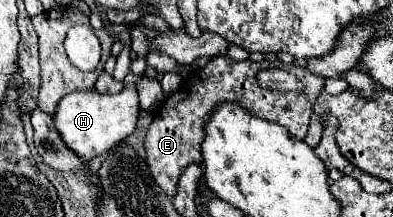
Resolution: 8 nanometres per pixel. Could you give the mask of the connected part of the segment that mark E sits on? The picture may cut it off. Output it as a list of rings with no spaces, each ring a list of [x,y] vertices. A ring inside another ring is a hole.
[[[218,55],[212,59],[204,69],[196,69],[190,77],[186,77],[176,93],[172,93],[154,113],[154,119],[148,127],[146,133],[146,161],[152,171],[154,181],[162,187],[168,197],[176,195],[176,183],[178,177],[182,175],[184,167],[190,163],[200,163],[200,143],[204,137],[204,125],[208,121],[208,115],[212,109],[224,101],[236,101],[242,107],[246,107],[252,115],[268,119],[272,123],[278,123],[286,127],[296,139],[304,139],[308,125],[310,125],[310,115],[312,115],[312,103],[316,101],[318,93],[324,87],[324,79],[316,77],[310,73],[306,67],[296,67],[296,65],[284,65],[280,61],[268,63],[254,63],[250,59],[246,61],[232,61],[230,57]],[[262,69],[286,69],[292,75],[296,75],[304,83],[304,93],[282,93],[282,91],[270,91],[262,89],[256,83],[256,75]]]

